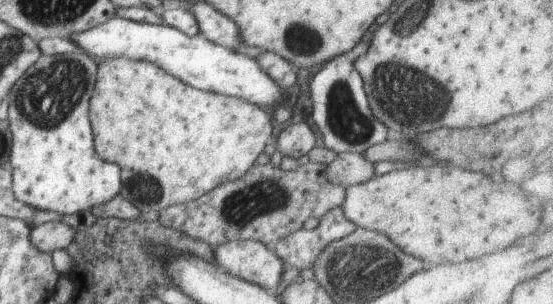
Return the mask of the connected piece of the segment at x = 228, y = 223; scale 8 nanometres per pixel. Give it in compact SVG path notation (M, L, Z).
M309 161L294 171L283 171L279 165L255 163L236 181L217 185L195 200L160 210L158 221L213 248L225 241L247 239L273 247L282 238L300 231L309 218L320 219L331 209L342 206L345 190L326 177L327 167L325 163Z

